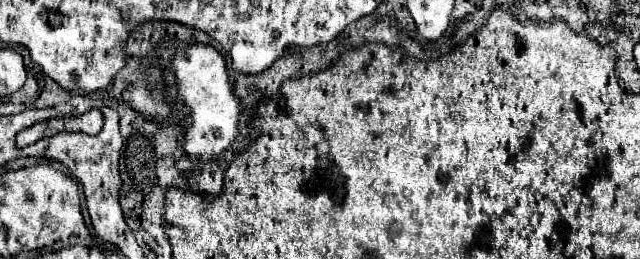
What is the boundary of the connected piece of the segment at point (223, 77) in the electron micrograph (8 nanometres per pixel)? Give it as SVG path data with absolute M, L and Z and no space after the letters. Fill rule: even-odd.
M192 44L184 50L176 50L172 68L178 78L178 96L188 112L186 122L186 144L184 150L190 156L214 158L226 150L238 136L238 122L244 116L244 106L240 96L234 92L234 80L226 74L226 58L212 46Z

